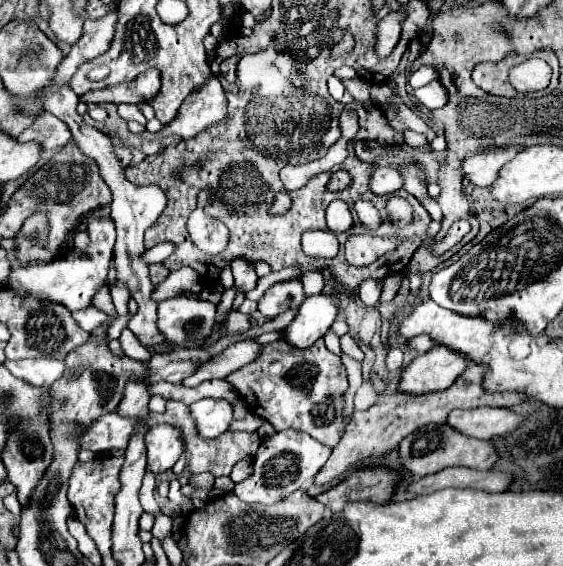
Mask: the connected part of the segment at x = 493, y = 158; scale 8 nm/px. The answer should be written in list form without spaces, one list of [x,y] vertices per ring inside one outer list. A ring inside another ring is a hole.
[[[500,146],[500,148],[488,148],[484,152],[472,154],[468,156],[462,166],[460,172],[464,176],[468,176],[468,180],[476,186],[492,186],[494,180],[498,178],[500,168],[514,158],[520,150],[524,150],[524,146]]]

